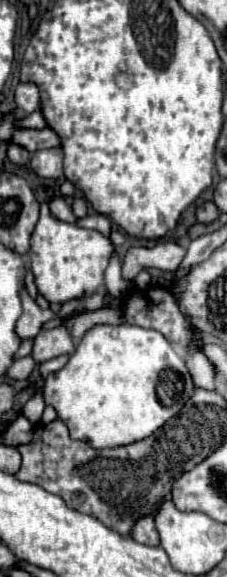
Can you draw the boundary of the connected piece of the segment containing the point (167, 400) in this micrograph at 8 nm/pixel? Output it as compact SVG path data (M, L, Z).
M129 323L95 325L67 365L47 377L45 403L55 407L73 439L87 441L93 449L113 449L153 435L181 411L193 391L183 357L159 331Z

